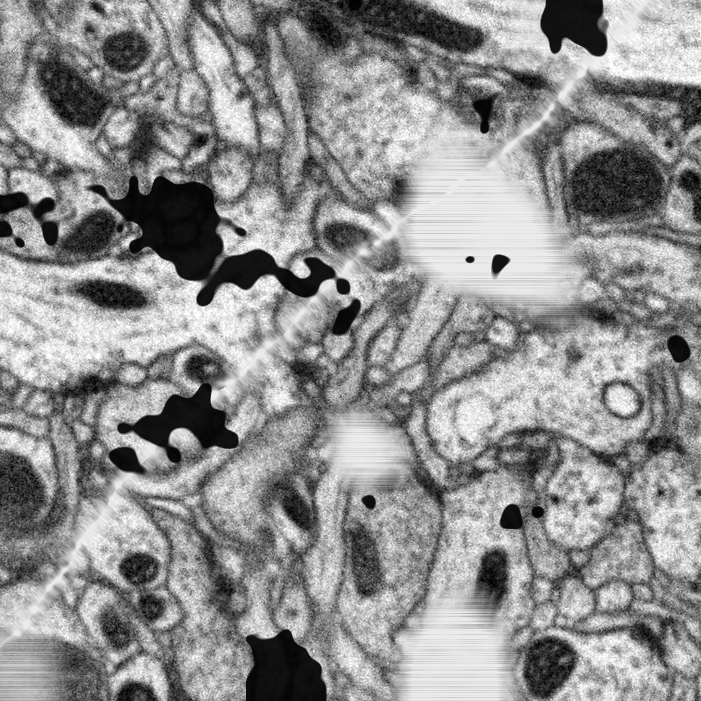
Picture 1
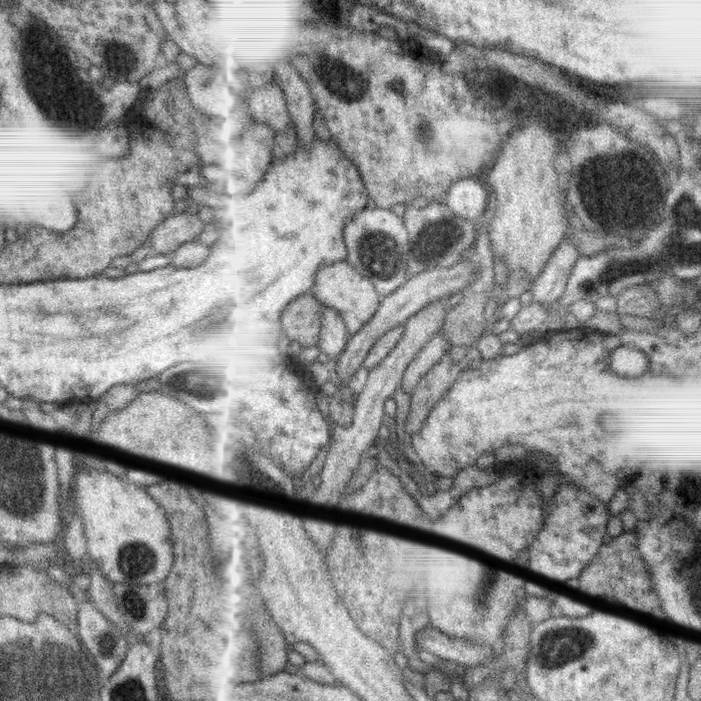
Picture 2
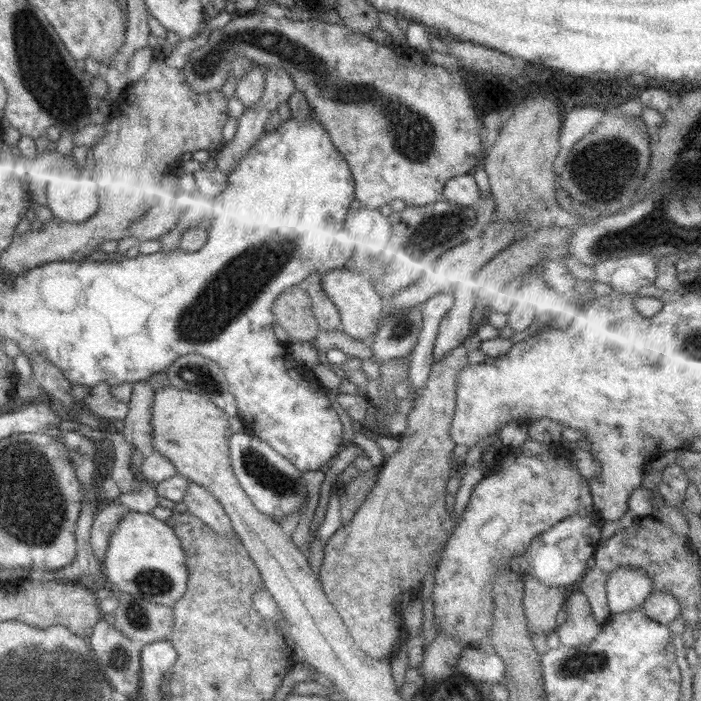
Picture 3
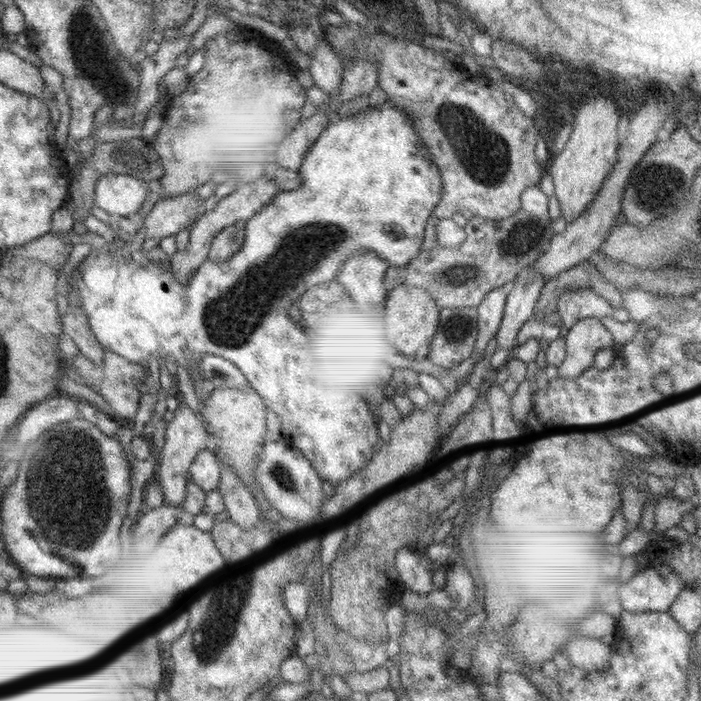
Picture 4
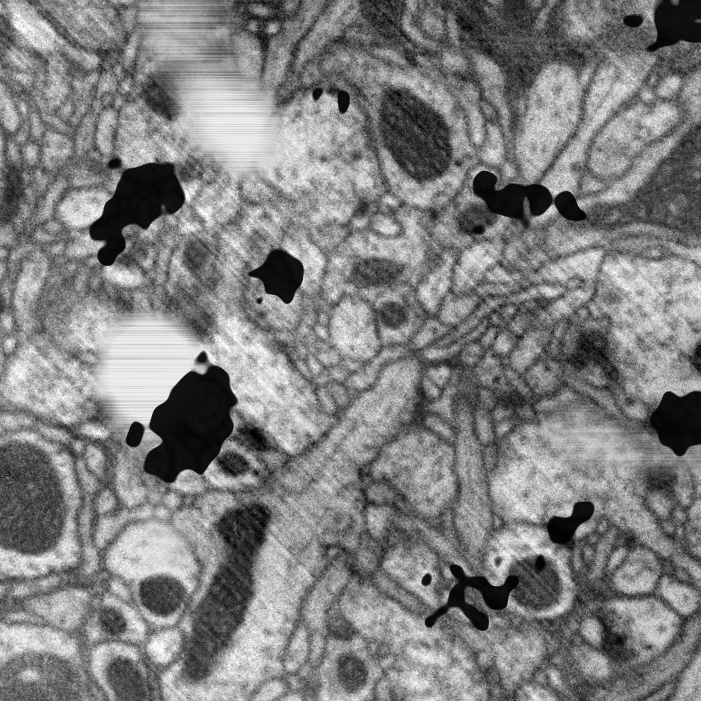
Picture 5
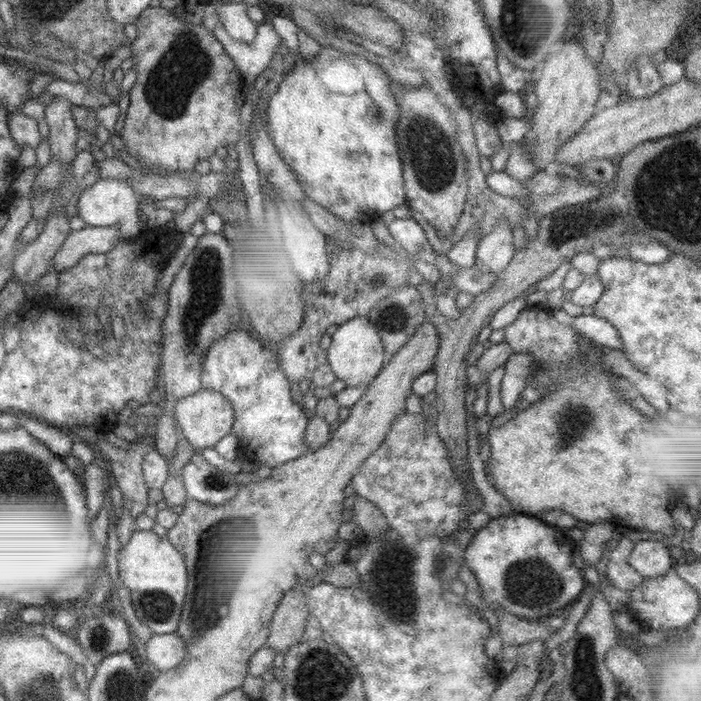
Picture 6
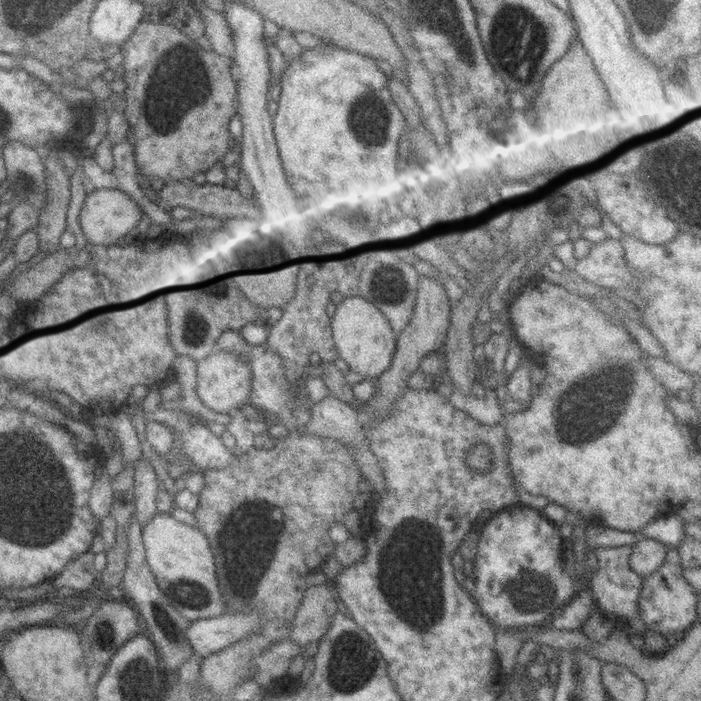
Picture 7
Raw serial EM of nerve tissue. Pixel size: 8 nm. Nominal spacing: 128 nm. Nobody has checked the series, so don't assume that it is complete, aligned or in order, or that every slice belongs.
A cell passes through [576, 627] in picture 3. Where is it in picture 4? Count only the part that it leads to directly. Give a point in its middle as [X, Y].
[590, 654]

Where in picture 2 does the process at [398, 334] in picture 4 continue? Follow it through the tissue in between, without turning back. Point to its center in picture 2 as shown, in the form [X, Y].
[337, 286]

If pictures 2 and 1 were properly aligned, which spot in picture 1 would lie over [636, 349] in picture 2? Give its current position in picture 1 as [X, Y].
[639, 322]

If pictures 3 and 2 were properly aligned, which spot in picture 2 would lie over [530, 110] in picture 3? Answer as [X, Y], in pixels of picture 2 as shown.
[538, 108]

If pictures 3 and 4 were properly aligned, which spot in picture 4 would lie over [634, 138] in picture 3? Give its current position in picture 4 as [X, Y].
[684, 169]

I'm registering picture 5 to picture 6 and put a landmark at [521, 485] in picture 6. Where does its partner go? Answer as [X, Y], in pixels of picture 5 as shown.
[528, 489]

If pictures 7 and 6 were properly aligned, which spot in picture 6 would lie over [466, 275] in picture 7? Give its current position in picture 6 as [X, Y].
[467, 301]

